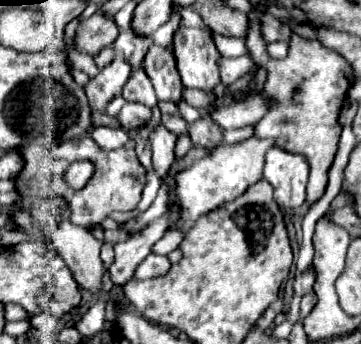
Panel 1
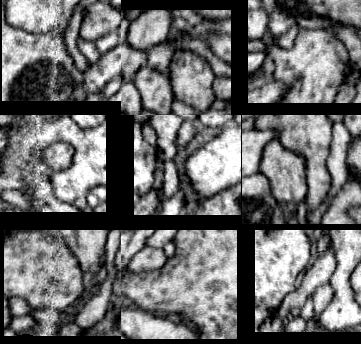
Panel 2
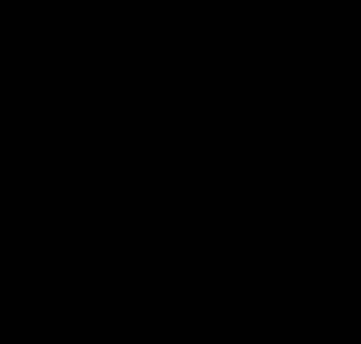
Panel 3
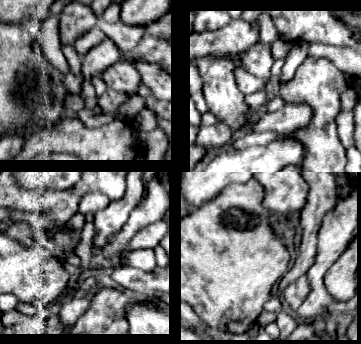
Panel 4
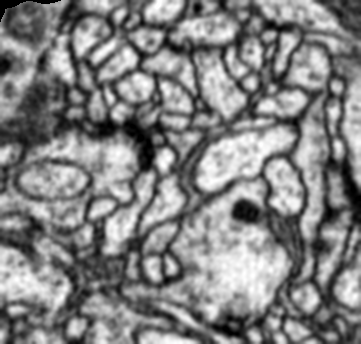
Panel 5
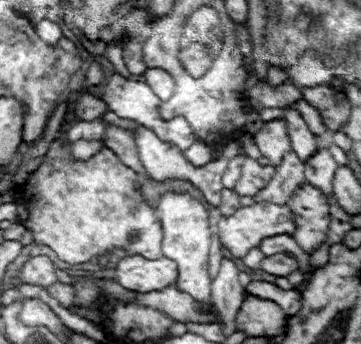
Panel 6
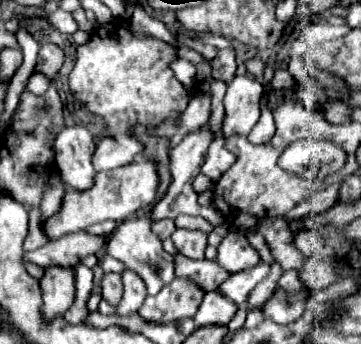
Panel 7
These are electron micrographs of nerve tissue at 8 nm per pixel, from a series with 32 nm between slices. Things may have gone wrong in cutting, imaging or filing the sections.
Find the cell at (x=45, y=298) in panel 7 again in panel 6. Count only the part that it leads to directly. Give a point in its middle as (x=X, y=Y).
(x=256, y=318)

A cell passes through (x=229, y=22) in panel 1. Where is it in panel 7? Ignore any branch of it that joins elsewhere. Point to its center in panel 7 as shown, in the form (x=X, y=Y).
(x=112, y=291)

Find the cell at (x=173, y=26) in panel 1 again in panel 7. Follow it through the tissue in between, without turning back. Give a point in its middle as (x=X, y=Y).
(x=208, y=273)

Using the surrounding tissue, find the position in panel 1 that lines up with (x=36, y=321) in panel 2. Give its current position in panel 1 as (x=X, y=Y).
(x=32, y=324)

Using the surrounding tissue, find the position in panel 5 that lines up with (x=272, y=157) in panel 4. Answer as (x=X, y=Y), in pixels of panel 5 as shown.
(x=264, y=142)

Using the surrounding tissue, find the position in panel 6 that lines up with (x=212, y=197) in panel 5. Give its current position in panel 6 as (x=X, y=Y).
(x=151, y=205)

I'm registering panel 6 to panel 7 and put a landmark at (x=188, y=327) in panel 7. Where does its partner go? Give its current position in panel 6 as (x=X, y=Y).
(x=333, y=203)

